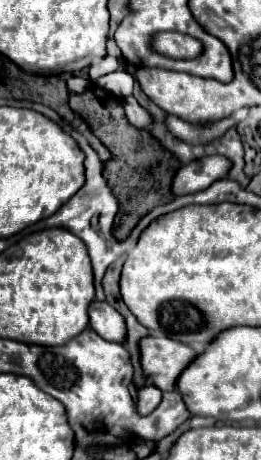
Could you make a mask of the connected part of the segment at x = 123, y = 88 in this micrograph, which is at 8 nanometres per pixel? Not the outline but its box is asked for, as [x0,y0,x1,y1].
[96,71,134,97]

